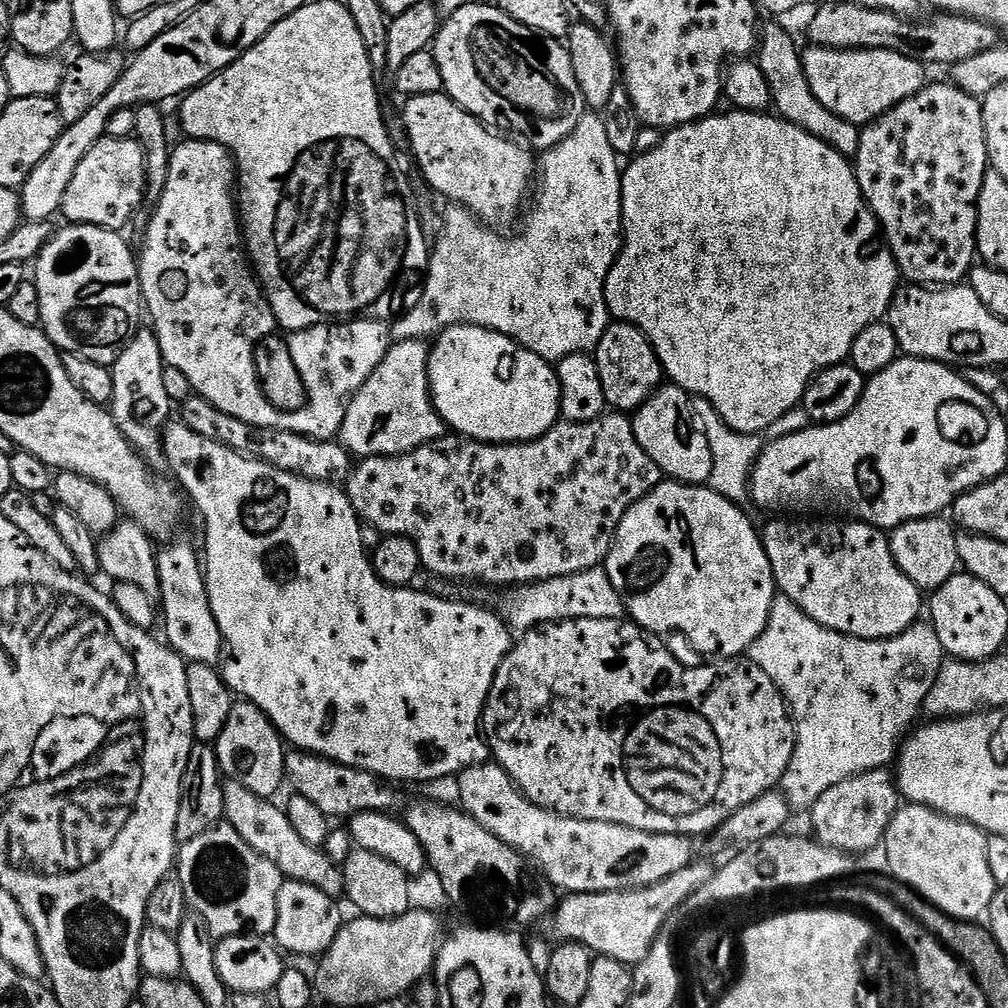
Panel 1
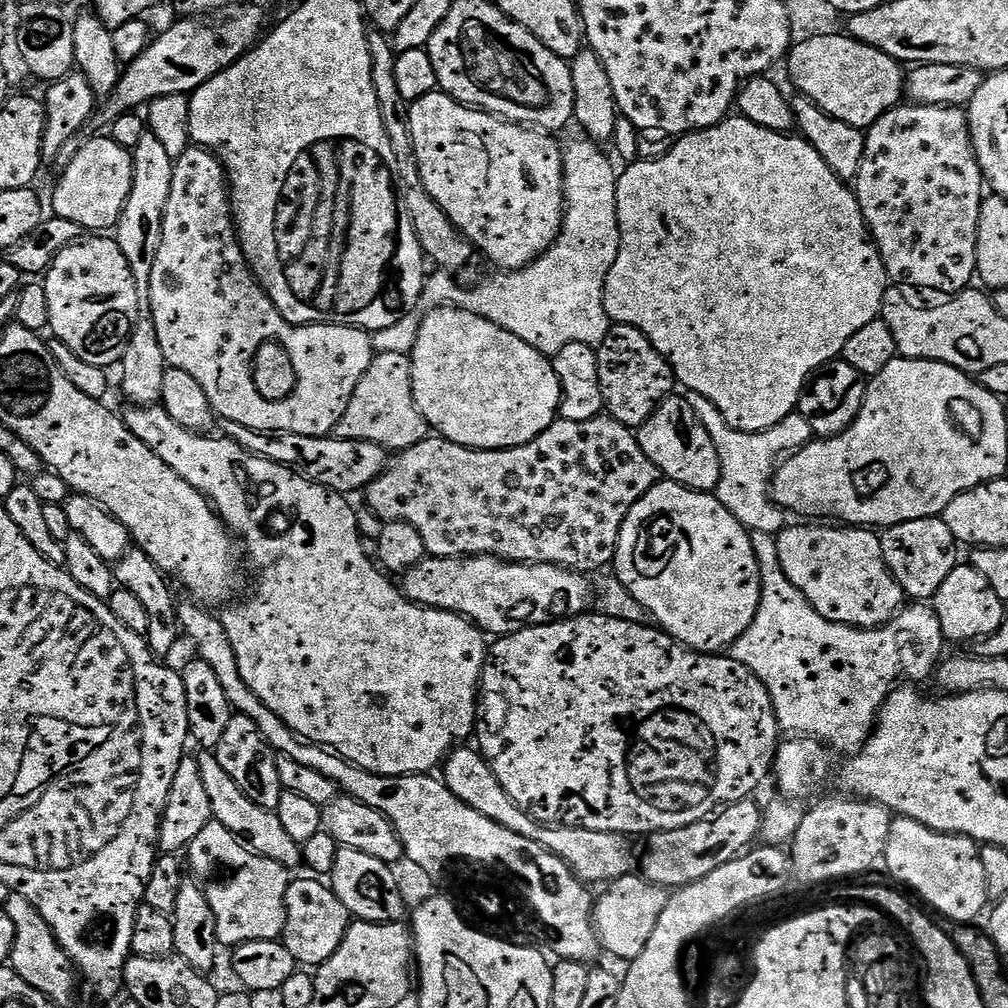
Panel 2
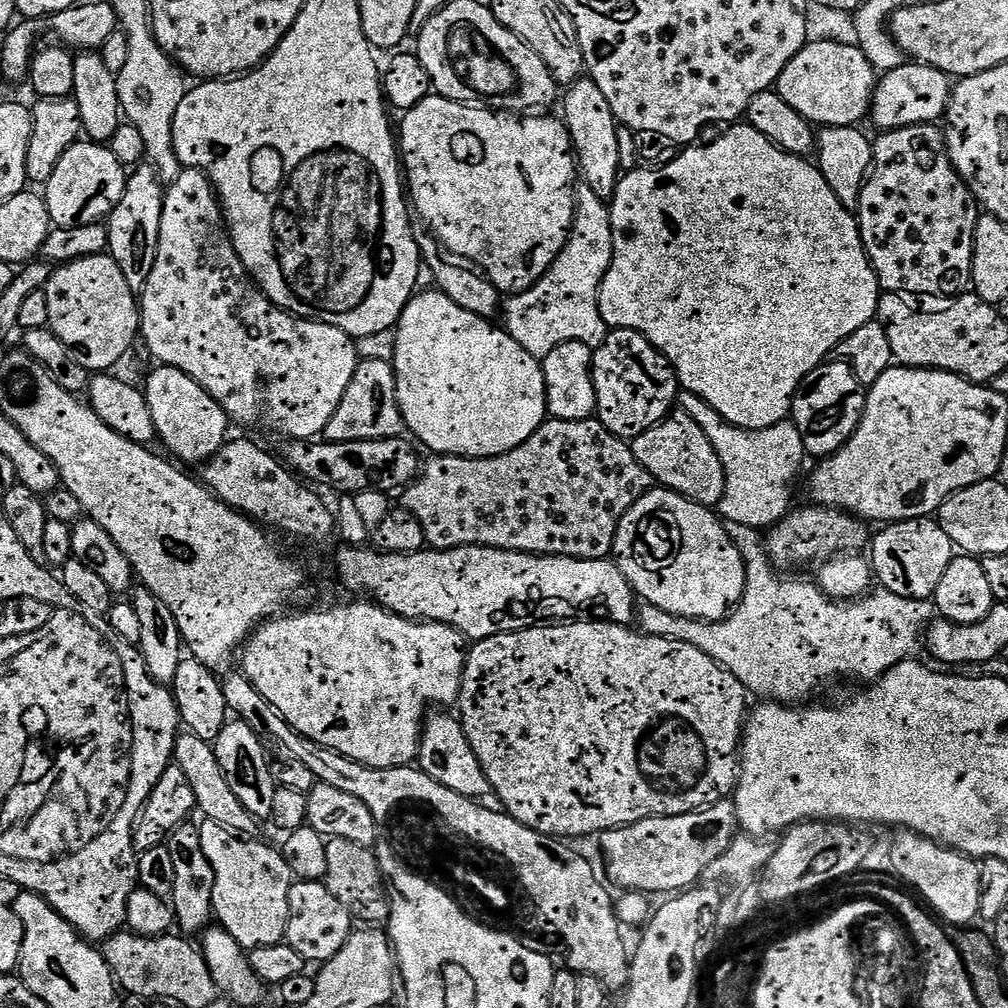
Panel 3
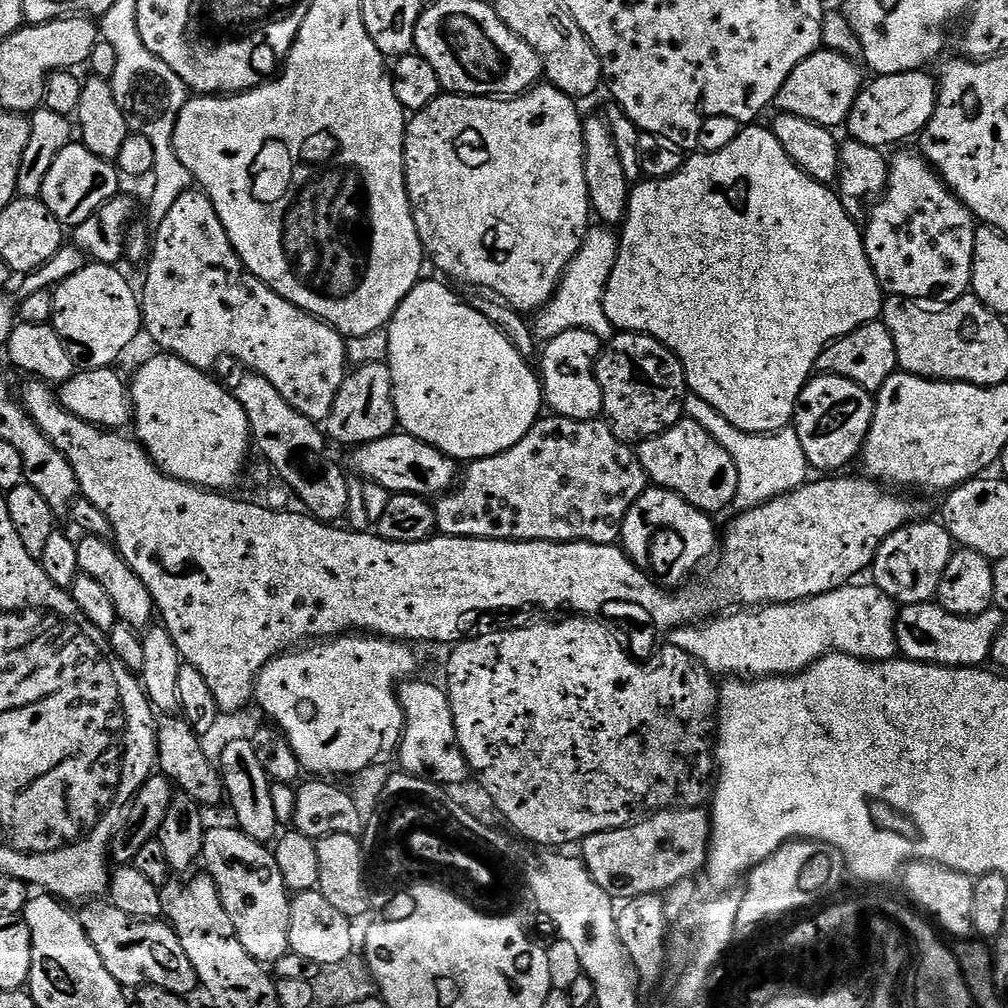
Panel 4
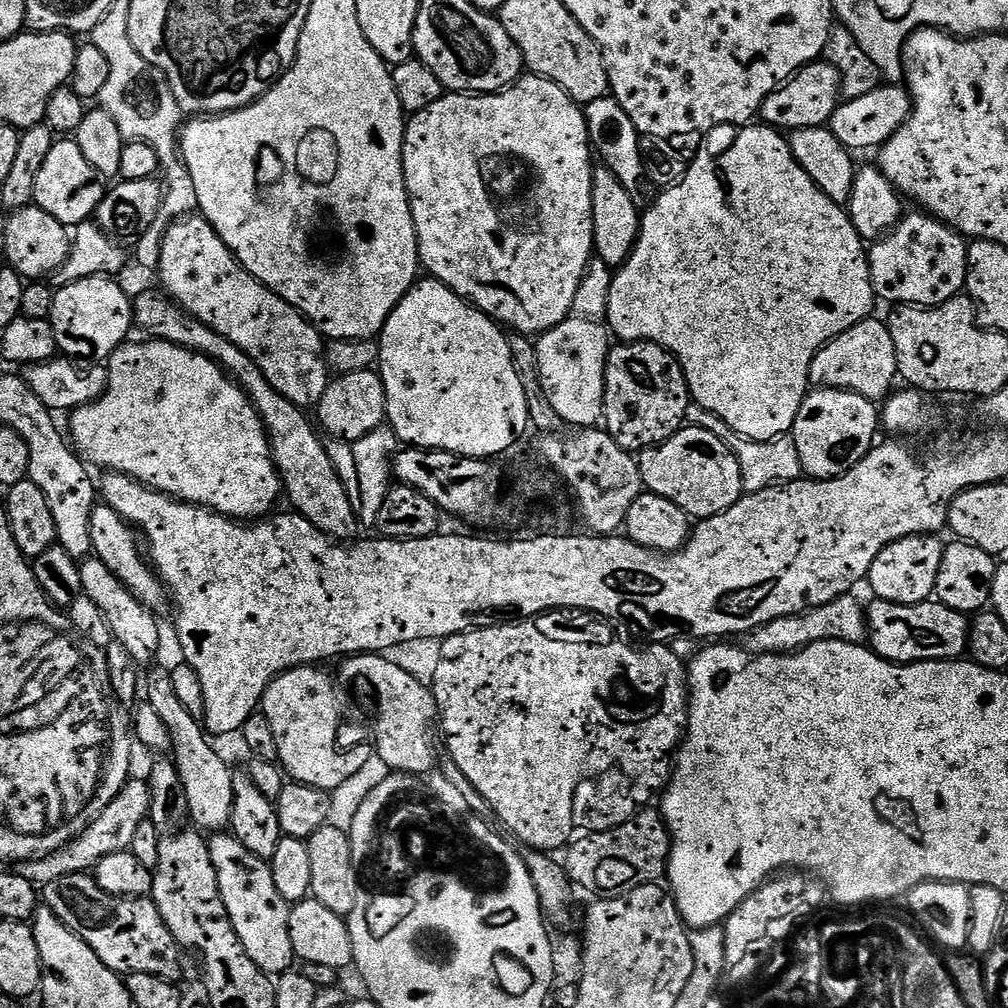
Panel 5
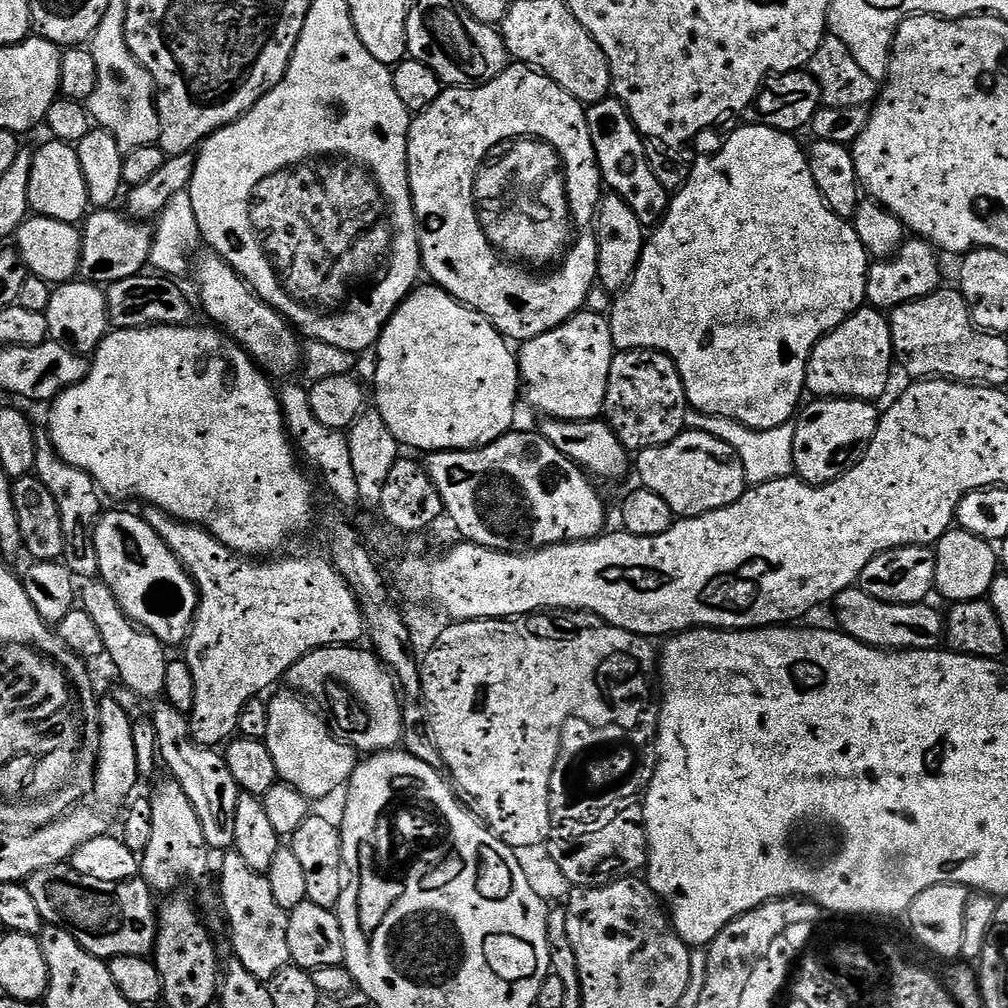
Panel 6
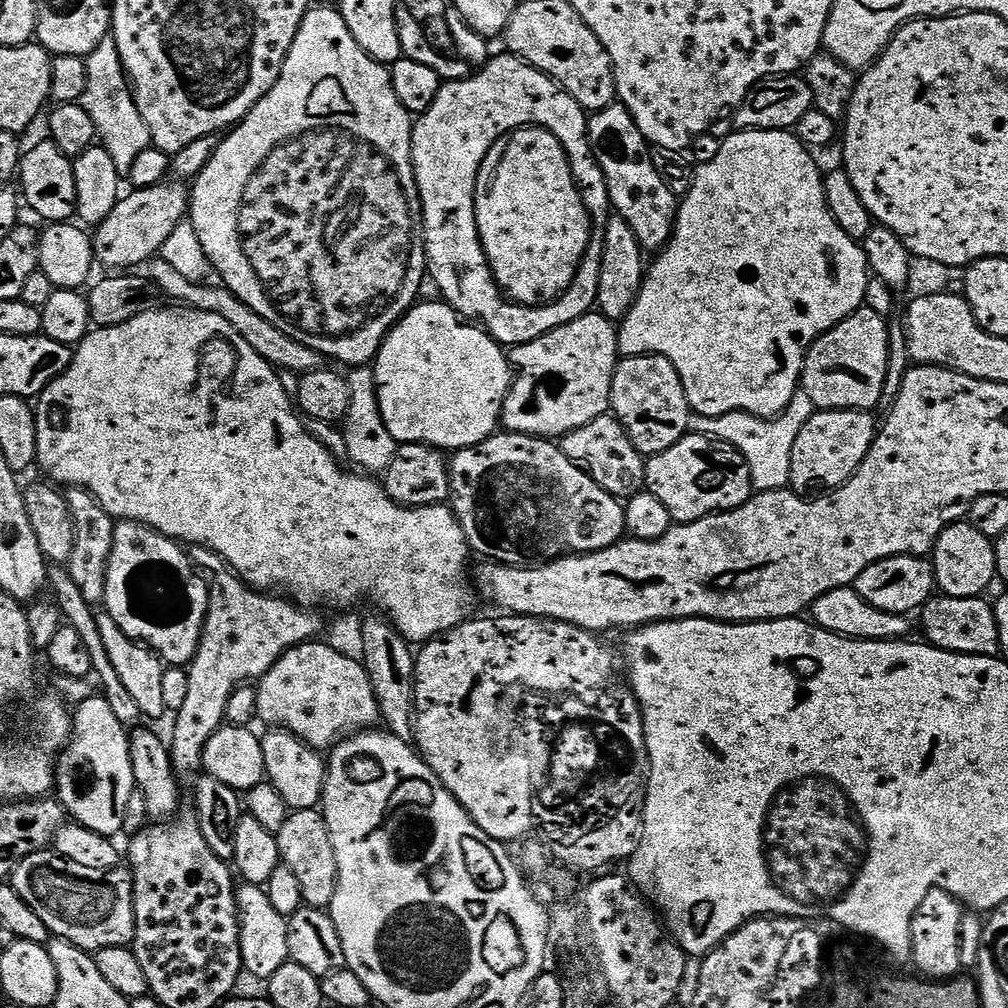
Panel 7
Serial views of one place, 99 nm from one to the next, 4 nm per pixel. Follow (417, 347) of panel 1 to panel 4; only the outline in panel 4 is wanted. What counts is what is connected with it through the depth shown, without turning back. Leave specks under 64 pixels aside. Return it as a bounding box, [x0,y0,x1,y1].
[326,363,397,446]

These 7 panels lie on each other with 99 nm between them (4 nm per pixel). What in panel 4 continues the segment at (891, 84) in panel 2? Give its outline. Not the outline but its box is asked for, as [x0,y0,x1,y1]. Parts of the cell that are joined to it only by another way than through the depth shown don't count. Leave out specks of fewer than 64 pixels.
[775,50,862,130]

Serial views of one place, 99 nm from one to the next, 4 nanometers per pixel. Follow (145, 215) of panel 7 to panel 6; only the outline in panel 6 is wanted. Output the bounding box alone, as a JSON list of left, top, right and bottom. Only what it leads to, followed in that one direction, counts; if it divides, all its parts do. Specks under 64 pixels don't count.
[79,210,153,286]

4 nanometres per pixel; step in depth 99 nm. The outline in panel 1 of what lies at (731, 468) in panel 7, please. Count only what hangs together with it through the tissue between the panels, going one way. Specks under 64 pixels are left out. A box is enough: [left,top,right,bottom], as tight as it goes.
[631,382,712,486]

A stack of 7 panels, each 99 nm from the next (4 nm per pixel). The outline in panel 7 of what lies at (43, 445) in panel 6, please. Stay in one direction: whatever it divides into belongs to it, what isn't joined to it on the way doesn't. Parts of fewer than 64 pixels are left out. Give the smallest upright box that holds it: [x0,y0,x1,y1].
[63,488,117,606]

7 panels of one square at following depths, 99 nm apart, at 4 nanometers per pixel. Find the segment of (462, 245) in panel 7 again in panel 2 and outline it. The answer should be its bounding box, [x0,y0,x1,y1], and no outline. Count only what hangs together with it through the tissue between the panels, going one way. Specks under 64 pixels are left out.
[408,90,564,272]

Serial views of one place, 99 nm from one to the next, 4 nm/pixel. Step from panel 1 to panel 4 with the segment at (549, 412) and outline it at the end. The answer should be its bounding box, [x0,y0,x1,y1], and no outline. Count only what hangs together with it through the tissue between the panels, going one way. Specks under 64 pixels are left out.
[386,279,545,462]

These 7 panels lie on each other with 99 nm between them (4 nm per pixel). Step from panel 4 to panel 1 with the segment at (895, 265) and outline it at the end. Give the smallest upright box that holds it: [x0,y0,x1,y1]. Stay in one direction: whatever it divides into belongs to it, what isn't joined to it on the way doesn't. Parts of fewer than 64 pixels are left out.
[854,82,990,286]

